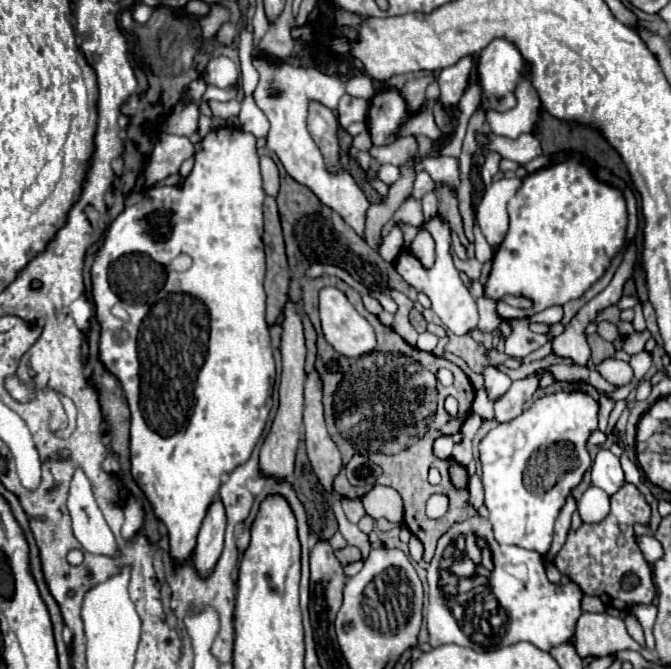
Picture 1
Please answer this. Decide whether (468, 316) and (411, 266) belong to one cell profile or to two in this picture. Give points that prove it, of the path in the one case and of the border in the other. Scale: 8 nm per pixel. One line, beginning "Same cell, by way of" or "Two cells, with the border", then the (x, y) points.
Same cell, by way of (433, 286)

